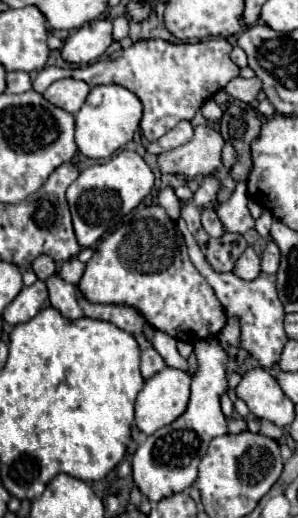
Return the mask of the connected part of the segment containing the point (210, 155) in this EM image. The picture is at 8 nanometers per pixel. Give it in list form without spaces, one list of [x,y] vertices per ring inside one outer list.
[[[200,125],[200,127],[194,129],[194,137],[188,143],[184,143],[184,145],[172,149],[172,151],[166,151],[166,153],[158,155],[158,169],[162,173],[174,173],[174,175],[184,175],[184,177],[196,177],[196,175],[210,175],[210,173],[214,173],[214,175],[220,177],[223,188],[218,193],[218,201],[227,201],[228,197],[232,195],[234,187],[236,187],[236,181],[230,177],[228,169],[220,161],[222,147],[224,147],[222,135],[218,131],[214,131],[212,127],[208,127],[208,125]]]

